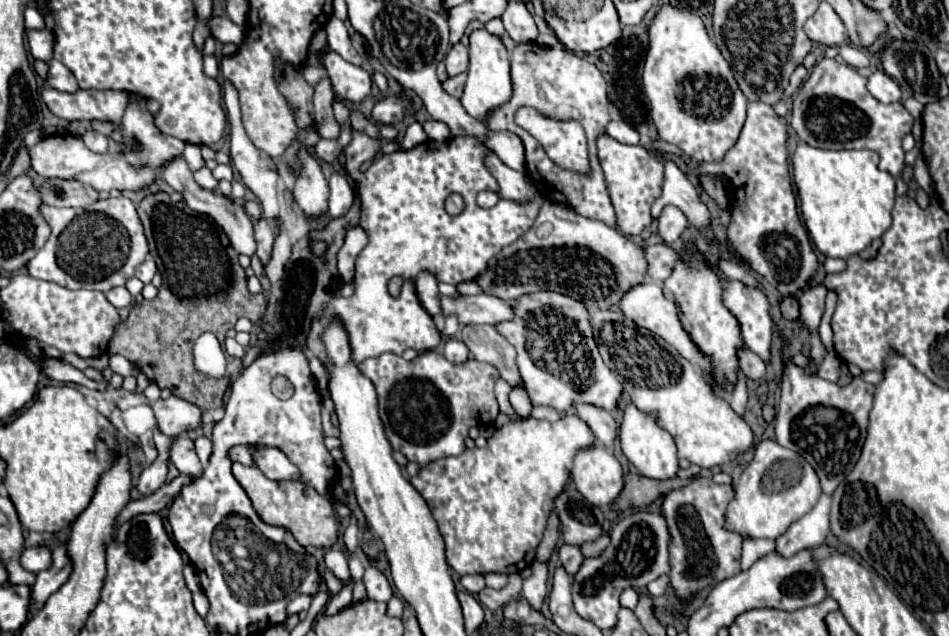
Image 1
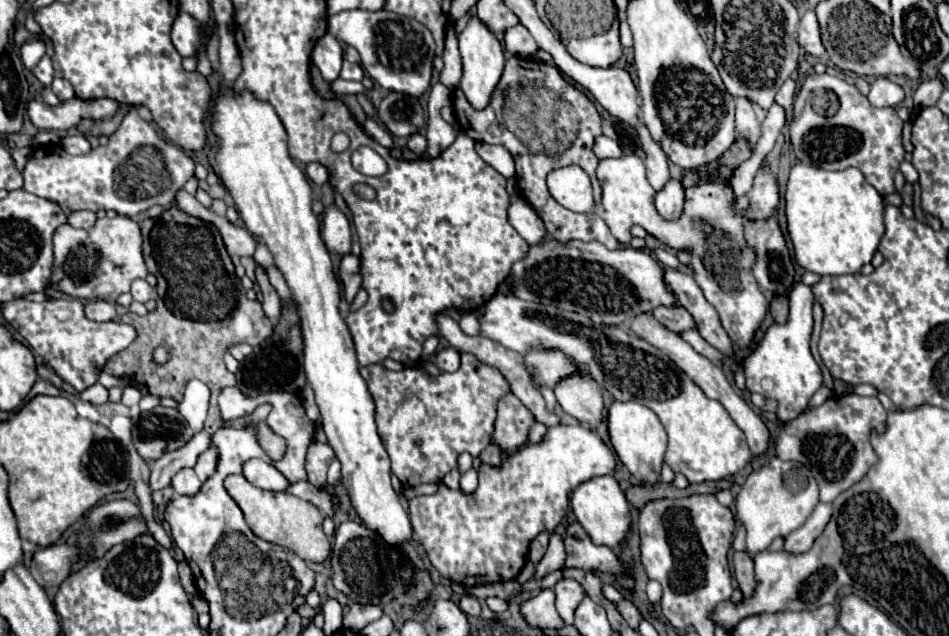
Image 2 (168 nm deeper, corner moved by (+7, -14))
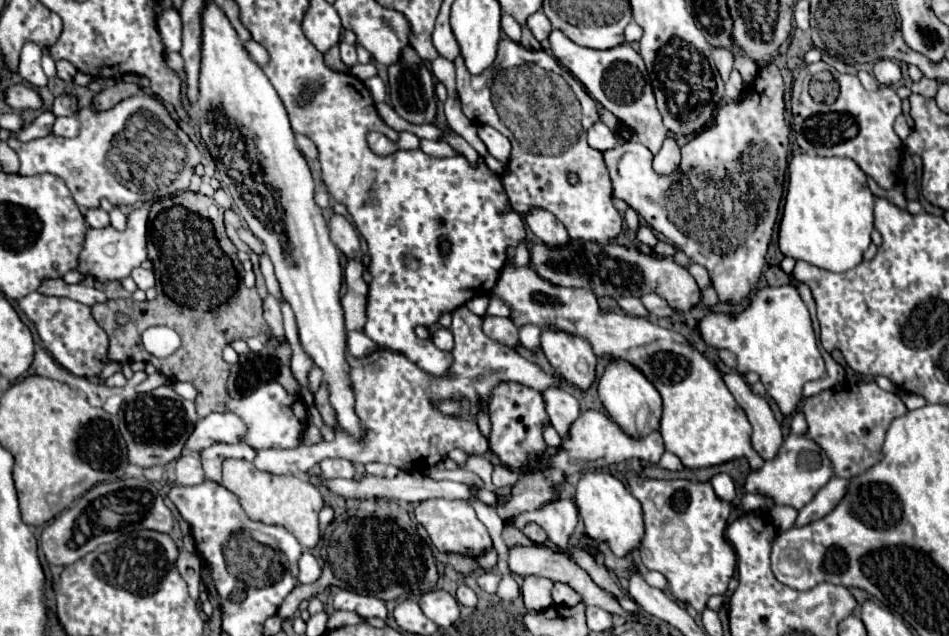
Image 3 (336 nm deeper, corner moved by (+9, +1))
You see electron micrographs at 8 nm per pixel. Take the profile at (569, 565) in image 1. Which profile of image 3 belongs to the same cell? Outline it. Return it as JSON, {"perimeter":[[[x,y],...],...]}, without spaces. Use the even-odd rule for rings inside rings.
{"perimeter":[[[557,582],[557,584],[553,586],[553,602],[555,602],[557,606],[573,606],[573,604],[581,602],[581,596],[579,596],[571,586]]]}

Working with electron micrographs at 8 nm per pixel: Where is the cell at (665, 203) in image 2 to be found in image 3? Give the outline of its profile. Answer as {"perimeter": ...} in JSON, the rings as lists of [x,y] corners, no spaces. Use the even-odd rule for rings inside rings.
{"perimeter":[[[669,136],[669,138],[665,138],[661,150],[655,154],[653,168],[659,174],[671,174],[679,166],[679,160],[681,160],[681,150],[677,146],[677,140],[673,136]]]}

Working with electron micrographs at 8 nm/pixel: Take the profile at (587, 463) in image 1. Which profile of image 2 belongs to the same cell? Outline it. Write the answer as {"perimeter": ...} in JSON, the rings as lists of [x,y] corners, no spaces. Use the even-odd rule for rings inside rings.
{"perimeter":[[[613,475],[593,477],[593,479],[581,483],[579,487],[575,487],[575,491],[571,495],[571,509],[577,517],[577,521],[587,531],[587,535],[593,539],[593,543],[615,547],[625,539],[629,523],[631,523],[629,503],[627,503],[625,493],[621,491],[621,487]]]}

